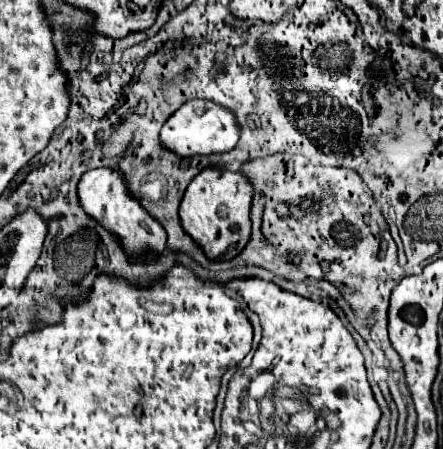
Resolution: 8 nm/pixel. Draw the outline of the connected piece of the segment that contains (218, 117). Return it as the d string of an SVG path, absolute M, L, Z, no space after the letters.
M192 99L192 101L186 101L176 113L170 115L170 119L162 127L160 139L164 147L168 147L170 151L182 157L224 153L236 147L240 139L240 125L236 121L236 115L228 107L222 107L208 99Z

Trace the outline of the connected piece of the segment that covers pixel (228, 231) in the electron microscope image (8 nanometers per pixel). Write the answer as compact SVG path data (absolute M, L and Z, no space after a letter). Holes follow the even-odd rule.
M206 167L190 181L190 185L188 185L186 193L184 193L184 199L180 203L180 219L182 219L182 225L184 225L186 233L192 235L202 245L204 253L210 259L230 261L244 249L244 245L250 239L250 201L252 201L252 185L250 185L250 181L248 181L248 177L244 173L230 171L230 169L220 169L220 167ZM222 203L228 209L228 213L224 217L218 215L218 207Z

